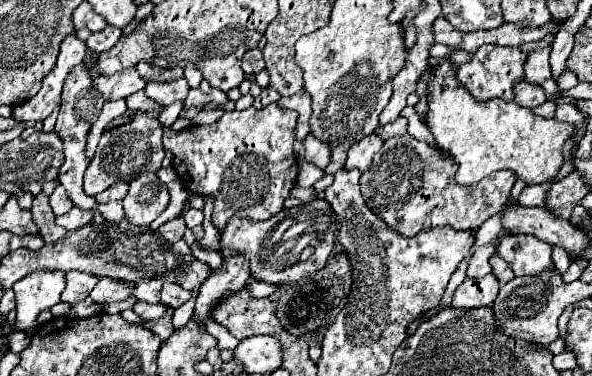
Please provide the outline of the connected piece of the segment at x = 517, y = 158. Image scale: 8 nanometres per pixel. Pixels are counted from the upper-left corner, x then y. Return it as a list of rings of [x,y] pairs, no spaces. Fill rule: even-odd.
[[[449,59],[439,61],[427,93],[429,103],[425,125],[433,133],[437,145],[453,153],[459,167],[457,183],[473,185],[499,169],[511,169],[517,179],[527,183],[527,187],[547,183],[559,175],[563,165],[563,145],[573,135],[575,125],[539,117],[515,101],[475,101],[457,81]]]

